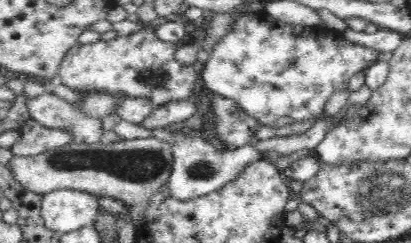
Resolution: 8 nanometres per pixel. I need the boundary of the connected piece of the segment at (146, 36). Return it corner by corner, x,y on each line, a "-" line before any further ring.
141,26
131,35
119,36
108,41
75,44
63,58
58,74
61,83
77,93
103,92
121,97
150,99
155,108
171,101
191,97
199,77
198,63
187,66
176,56
177,44
157,38
155,27

